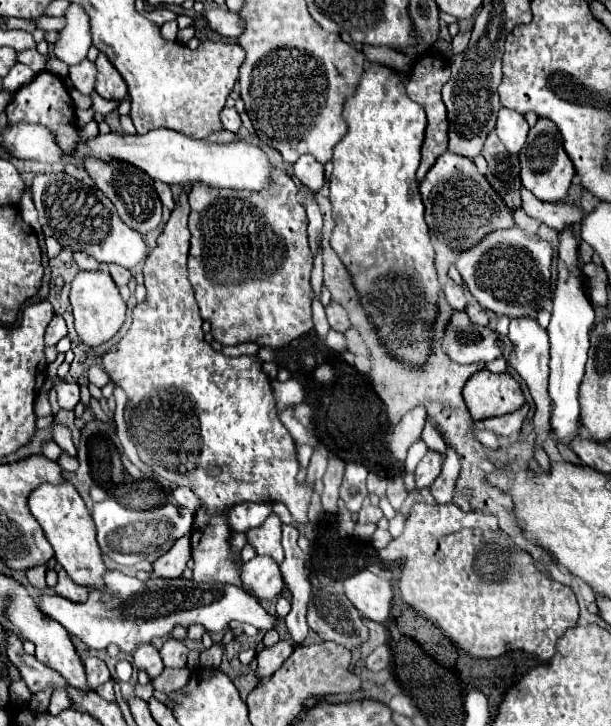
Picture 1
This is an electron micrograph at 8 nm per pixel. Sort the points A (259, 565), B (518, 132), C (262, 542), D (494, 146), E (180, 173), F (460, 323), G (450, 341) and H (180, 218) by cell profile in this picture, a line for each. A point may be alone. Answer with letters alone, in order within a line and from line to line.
A
B
C
D
E
F G
H

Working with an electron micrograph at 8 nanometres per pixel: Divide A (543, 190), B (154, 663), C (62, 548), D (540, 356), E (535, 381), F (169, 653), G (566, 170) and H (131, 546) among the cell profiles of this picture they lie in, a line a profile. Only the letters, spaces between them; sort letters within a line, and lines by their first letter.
A G
B
C
D E
F
H

